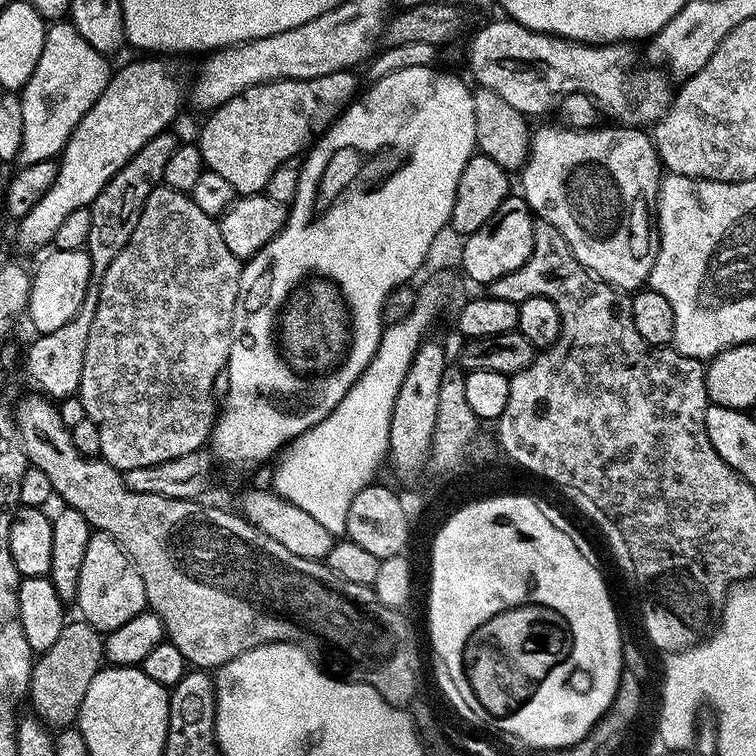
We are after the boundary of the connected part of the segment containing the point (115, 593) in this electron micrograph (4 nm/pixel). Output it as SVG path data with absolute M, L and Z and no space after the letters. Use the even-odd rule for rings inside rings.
M93 531L90 542L86 542L86 555L82 561L82 570L78 573L78 590L74 601L75 607L80 607L79 615L90 626L97 628L101 634L113 632L122 622L130 622L139 612L145 611L148 599L146 586L142 586L142 578L138 570L130 562L130 558L105 532Z

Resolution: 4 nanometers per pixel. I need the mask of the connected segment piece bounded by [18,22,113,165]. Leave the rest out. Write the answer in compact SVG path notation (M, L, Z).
M52 22L47 25L44 33L44 41L42 42L42 58L38 58L38 66L34 66L34 74L30 74L30 82L26 82L26 86L19 93L22 102L22 123L26 127L22 129L22 150L20 151L18 160L21 165L33 164L34 162L42 162L59 157L63 152L66 142L72 137L73 130L78 126L78 122L82 122L84 115L94 106L94 102L98 102L98 98L102 94L102 90L106 90L108 80L112 77L113 69L108 68L109 57L103 52L94 50L94 46L90 46L90 42L86 42L86 38L82 38L82 34L78 34L78 30L70 22Z

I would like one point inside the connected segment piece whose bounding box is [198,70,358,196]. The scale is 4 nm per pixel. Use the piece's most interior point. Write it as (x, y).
(266, 126)

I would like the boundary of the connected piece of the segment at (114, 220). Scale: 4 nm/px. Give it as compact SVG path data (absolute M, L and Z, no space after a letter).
M172 130L160 132L94 198L91 204L90 214L90 234L86 251L92 263L92 277L86 286L86 298L82 298L82 306L78 306L78 314L66 322L66 326L58 326L58 330L45 332L37 335L36 341L26 348L26 360L22 368L28 371L28 376L37 384L41 393L47 394L53 401L59 402L75 397L80 391L80 379L82 378L82 358L86 358L86 342L90 338L90 326L94 322L94 310L98 310L98 294L100 293L100 283L110 270L110 262L118 258L122 246L130 242L130 234L134 234L134 226L138 226L140 211L144 208L146 198L155 188L161 187L166 162L170 162L170 154L174 154L178 137Z

